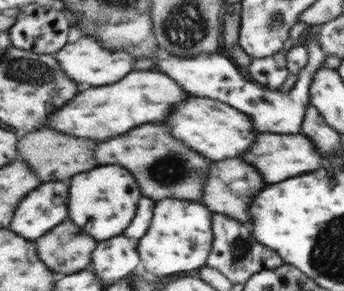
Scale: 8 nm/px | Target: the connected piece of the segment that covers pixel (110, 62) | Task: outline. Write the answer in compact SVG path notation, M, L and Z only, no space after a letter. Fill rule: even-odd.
M85 35L73 43L68 43L62 50L55 53L55 57L62 63L62 68L70 78L76 82L86 82L92 86L106 86L120 82L134 70L134 58L126 50L106 50L97 37Z

